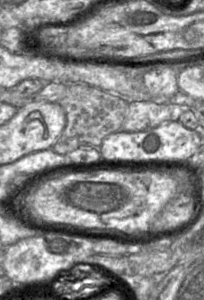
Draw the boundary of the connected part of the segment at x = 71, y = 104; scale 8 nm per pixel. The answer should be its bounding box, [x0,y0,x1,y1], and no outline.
[52,83,129,155]

